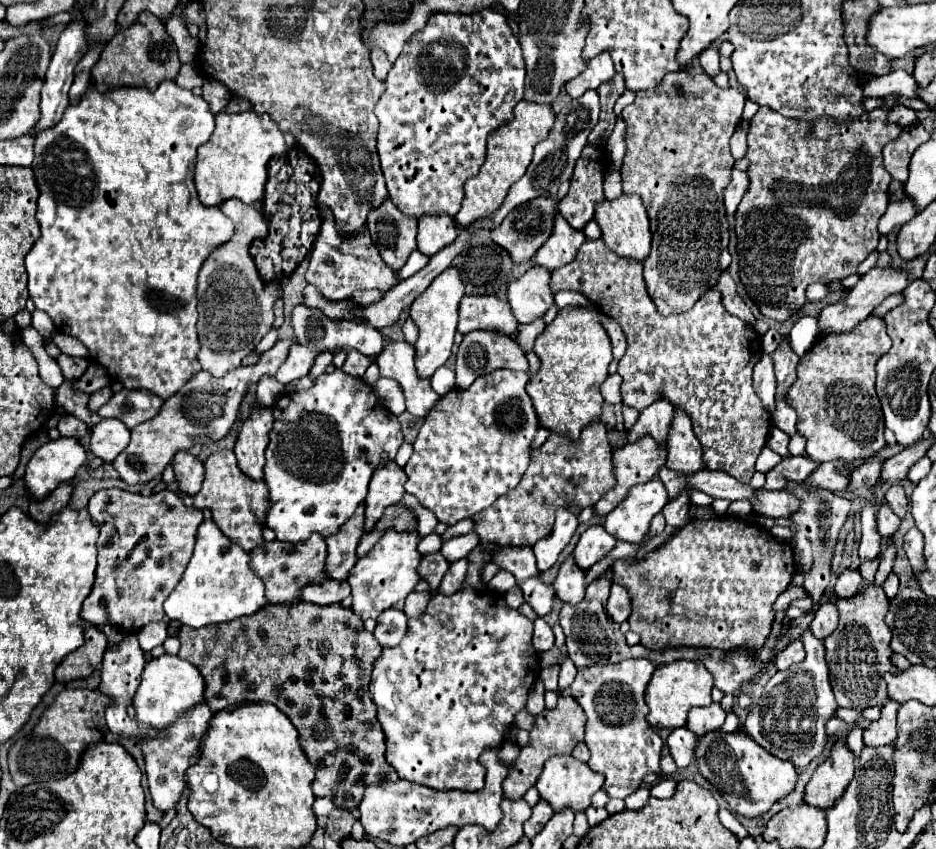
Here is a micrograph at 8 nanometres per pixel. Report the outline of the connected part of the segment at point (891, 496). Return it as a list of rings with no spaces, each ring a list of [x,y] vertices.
[[[892,485],[888,491],[886,491],[886,503],[888,503],[888,507],[900,517],[900,519],[904,519],[904,515],[906,515],[906,511],[908,511],[908,499],[906,499],[906,493],[904,493],[904,489],[902,489],[902,485]]]

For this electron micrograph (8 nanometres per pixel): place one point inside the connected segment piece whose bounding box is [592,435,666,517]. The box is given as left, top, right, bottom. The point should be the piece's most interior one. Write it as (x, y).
(639, 462)

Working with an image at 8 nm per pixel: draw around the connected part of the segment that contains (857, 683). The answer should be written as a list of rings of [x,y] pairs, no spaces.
[[[870,585],[862,595],[852,599],[838,599],[836,607],[840,611],[838,629],[824,639],[826,647],[826,663],[830,667],[830,683],[840,707],[864,711],[874,705],[882,705],[888,699],[886,691],[886,673],[896,673],[896,665],[892,663],[892,631],[884,623],[888,613],[888,597],[882,587]]]

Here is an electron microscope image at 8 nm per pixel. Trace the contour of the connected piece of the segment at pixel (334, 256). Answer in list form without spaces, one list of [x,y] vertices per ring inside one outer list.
[[[322,211],[322,229],[318,235],[318,249],[310,255],[310,267],[306,271],[306,281],[320,289],[320,293],[330,301],[346,301],[354,291],[358,289],[380,289],[382,293],[390,291],[394,285],[398,285],[396,273],[382,261],[378,249],[370,241],[368,231],[356,235],[356,237],[340,237],[332,223],[332,215],[328,211]]]

